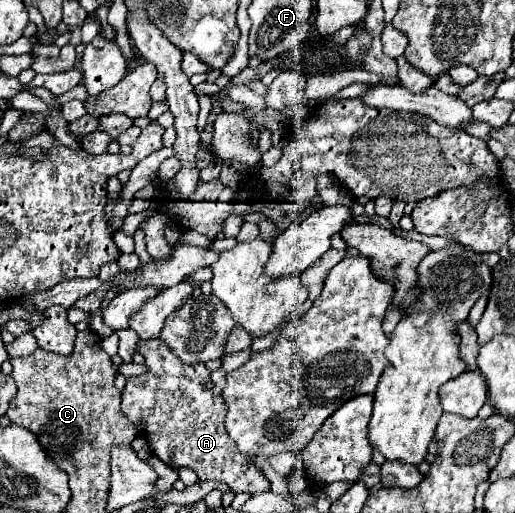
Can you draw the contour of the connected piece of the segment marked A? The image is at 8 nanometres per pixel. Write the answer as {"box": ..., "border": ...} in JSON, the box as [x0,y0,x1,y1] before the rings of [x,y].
{"box":[121,339,269,495],"border":[[[161,339],[139,341],[137,351],[145,357],[147,371],[143,375],[127,379],[127,385],[121,391],[121,411],[127,415],[127,419],[133,425],[139,427],[143,425],[145,439],[153,455],[159,457],[173,471],[179,471],[181,467],[189,467],[197,473],[199,481],[221,481],[229,485],[235,493],[257,495],[269,491],[269,481],[251,463],[251,457],[237,449],[237,445],[231,441],[231,437],[225,431],[225,415],[227,415],[225,399],[221,395],[213,395],[211,389],[205,389],[205,383],[209,381],[209,369],[203,363],[185,365]]]}

